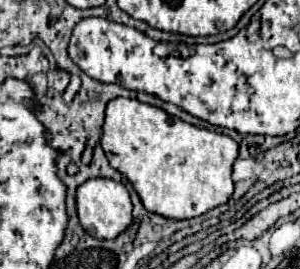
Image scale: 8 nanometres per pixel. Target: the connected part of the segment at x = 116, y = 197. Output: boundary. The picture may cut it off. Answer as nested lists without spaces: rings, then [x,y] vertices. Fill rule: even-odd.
[[[89,179],[77,189],[77,213],[83,229],[97,239],[115,239],[121,235],[133,221],[133,203],[129,197],[129,191],[123,183],[113,179]]]

